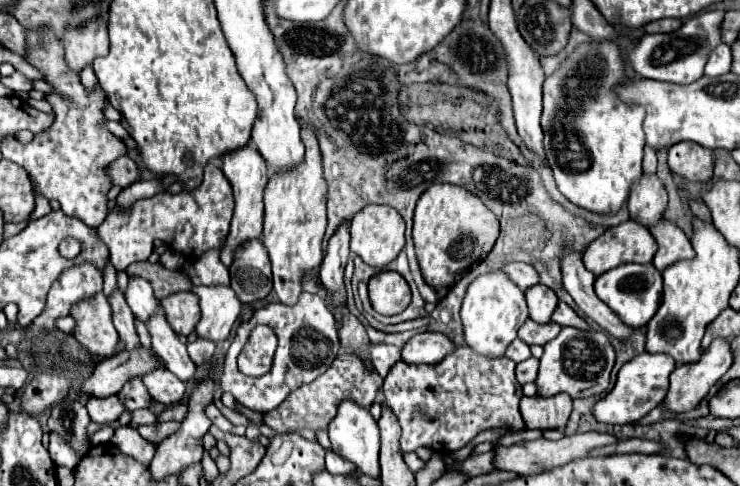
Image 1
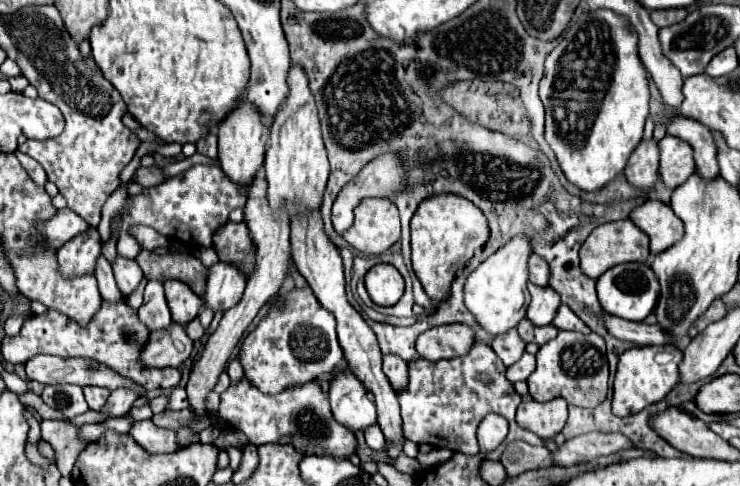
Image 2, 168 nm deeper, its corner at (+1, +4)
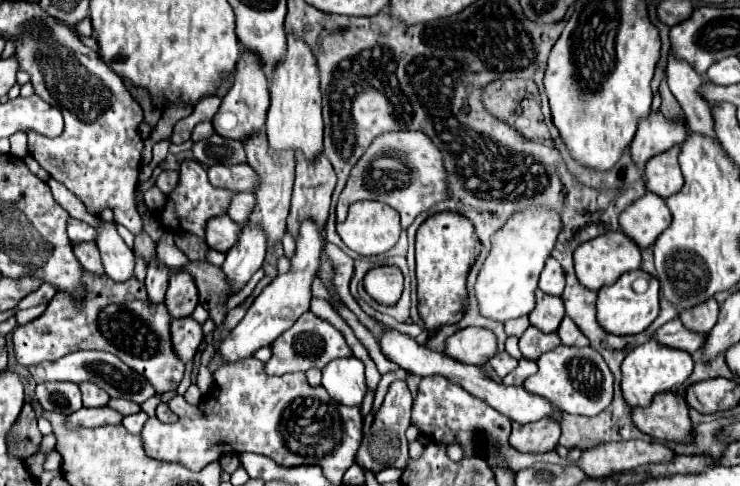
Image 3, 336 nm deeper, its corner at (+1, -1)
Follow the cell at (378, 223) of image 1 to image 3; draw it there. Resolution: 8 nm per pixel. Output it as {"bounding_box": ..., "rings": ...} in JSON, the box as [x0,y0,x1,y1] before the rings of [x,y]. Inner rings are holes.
{"bounding_box":[336,201,400,255],"rings":[[[356,201],[348,209],[348,217],[344,223],[336,223],[336,231],[340,239],[358,255],[380,255],[392,249],[400,237],[400,215],[386,203],[380,201]]]}

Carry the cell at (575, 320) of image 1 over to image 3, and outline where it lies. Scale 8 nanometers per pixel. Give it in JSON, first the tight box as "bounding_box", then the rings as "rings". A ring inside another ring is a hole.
{"bounding_box":[556,317,588,347],"rings":[[[568,317],[562,319],[562,323],[560,323],[560,327],[558,327],[556,333],[558,333],[558,337],[562,339],[564,345],[574,345],[574,347],[586,347],[588,345],[586,335],[580,335],[580,329]]]}

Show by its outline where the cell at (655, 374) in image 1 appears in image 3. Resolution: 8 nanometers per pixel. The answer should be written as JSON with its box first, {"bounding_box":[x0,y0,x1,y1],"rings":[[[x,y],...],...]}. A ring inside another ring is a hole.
{"bounding_box":[620,339,694,407],"rings":[[[650,339],[644,345],[638,345],[636,349],[632,349],[622,363],[620,387],[624,391],[624,399],[630,403],[630,407],[646,407],[648,403],[652,403],[652,397],[656,393],[670,391],[670,389],[676,389],[678,385],[682,385],[690,377],[692,369],[694,369],[694,361],[688,351],[666,347],[666,345]]]}

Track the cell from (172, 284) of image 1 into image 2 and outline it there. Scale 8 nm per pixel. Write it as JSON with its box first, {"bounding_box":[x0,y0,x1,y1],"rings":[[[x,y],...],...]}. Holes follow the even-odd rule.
{"bounding_box":[136,250,208,296],"rings":[[[142,250],[136,256],[138,266],[142,268],[146,280],[180,280],[188,284],[198,296],[204,294],[204,282],[208,276],[208,268],[190,254],[154,254]]]}

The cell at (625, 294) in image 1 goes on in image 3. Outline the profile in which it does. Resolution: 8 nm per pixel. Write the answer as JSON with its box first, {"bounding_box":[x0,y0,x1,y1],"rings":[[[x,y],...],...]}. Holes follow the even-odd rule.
{"bounding_box":[596,269,660,335],"rings":[[[636,269],[632,273],[624,273],[624,277],[620,277],[616,281],[616,285],[610,285],[610,287],[602,287],[598,291],[598,303],[596,303],[596,319],[600,323],[600,327],[604,327],[604,331],[612,333],[612,335],[636,335],[636,333],[642,333],[656,317],[658,317],[658,311],[660,311],[660,303],[658,303],[658,279]],[[636,279],[646,279],[650,285],[648,285],[648,291],[644,293],[636,293],[632,289],[632,283]]]}

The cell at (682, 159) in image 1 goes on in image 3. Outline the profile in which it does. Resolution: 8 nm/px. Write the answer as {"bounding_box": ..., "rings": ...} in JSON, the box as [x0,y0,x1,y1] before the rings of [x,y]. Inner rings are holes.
{"bounding_box":[644,145,684,199],"rings":[[[676,145],[676,147],[670,147],[668,151],[652,157],[646,163],[646,171],[644,171],[646,189],[660,195],[662,199],[678,193],[684,183],[682,171],[678,165],[678,153],[680,153],[680,147]]]}

